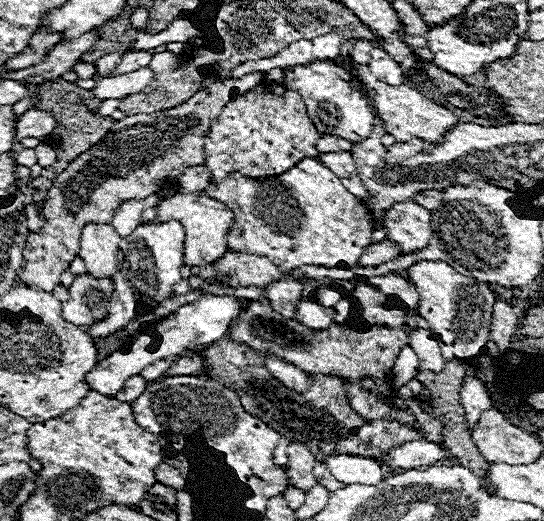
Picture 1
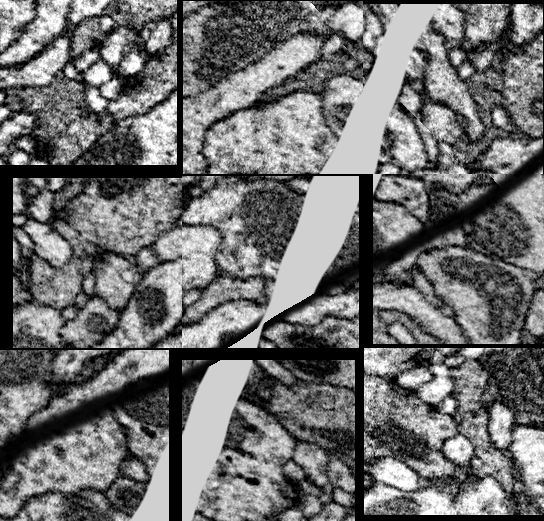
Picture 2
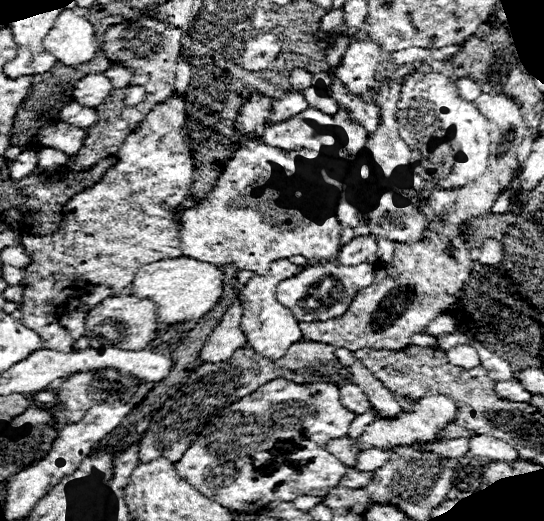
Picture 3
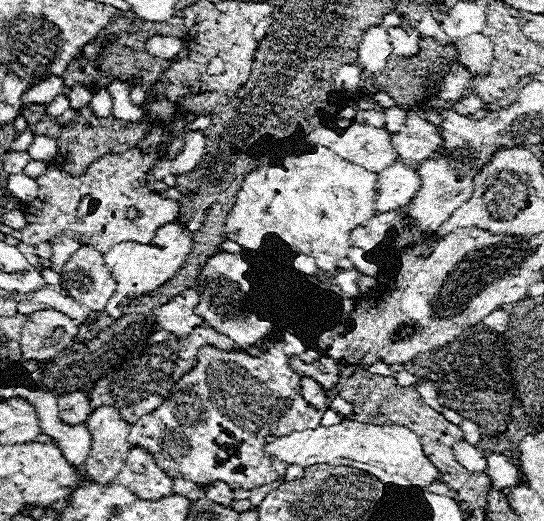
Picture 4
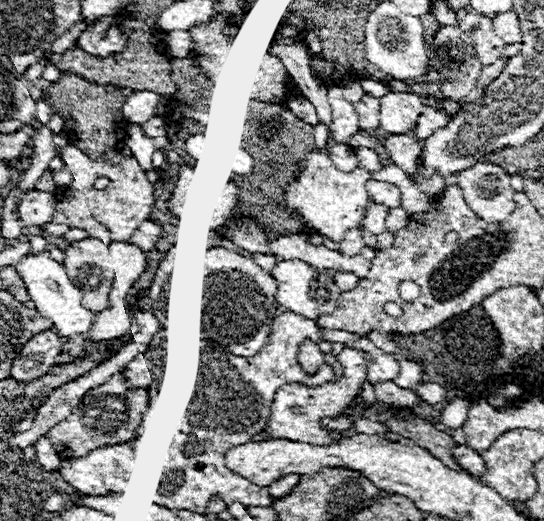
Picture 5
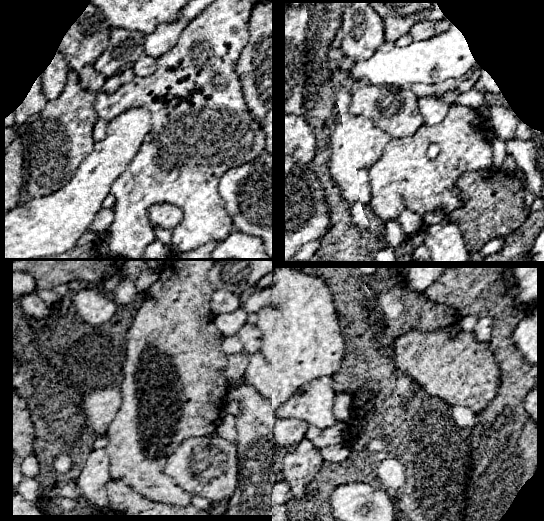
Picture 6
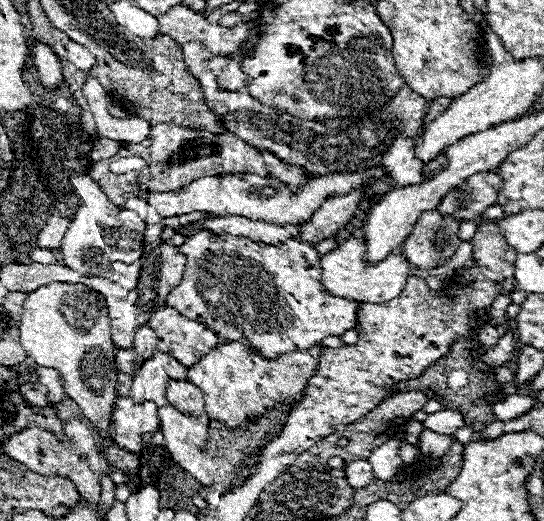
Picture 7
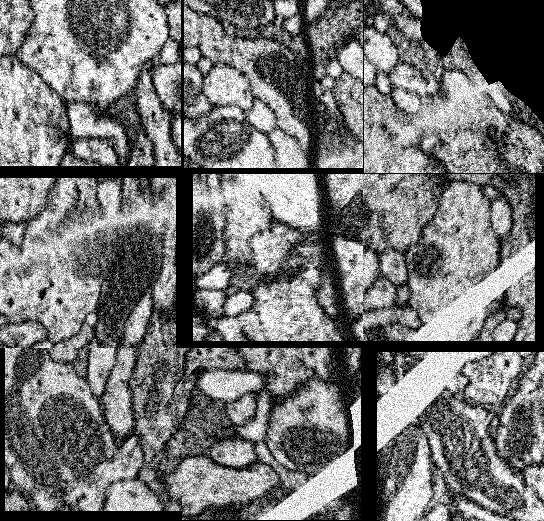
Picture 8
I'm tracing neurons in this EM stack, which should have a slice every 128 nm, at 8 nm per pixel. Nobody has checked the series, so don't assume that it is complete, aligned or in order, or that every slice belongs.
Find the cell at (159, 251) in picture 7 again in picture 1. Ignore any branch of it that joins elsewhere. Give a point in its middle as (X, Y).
(518, 157)

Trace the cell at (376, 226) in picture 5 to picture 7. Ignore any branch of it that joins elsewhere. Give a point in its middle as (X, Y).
(150, 382)

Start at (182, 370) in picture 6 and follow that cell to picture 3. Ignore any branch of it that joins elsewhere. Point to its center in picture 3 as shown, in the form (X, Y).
(422, 280)

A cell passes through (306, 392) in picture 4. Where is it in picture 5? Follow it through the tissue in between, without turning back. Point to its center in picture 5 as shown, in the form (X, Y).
(310, 357)

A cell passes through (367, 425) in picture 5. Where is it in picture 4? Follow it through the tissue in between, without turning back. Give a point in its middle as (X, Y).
(336, 403)

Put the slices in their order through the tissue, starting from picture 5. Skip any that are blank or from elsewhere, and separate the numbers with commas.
5, 6, 4, 3, 7, 2, 1, 8

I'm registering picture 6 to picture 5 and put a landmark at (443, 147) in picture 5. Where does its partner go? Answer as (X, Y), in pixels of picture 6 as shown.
(265, 462)

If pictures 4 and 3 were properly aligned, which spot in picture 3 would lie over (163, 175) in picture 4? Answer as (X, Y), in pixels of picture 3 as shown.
(155, 199)

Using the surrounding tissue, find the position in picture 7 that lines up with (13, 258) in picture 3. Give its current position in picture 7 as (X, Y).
(493, 337)

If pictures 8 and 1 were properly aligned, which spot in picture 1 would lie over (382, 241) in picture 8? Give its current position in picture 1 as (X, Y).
(298, 147)

